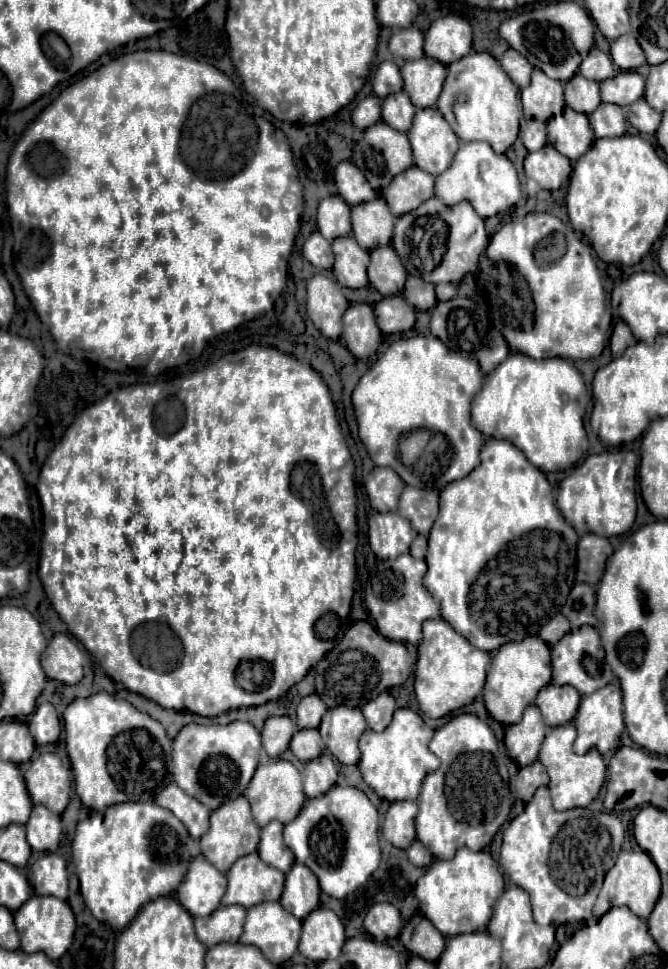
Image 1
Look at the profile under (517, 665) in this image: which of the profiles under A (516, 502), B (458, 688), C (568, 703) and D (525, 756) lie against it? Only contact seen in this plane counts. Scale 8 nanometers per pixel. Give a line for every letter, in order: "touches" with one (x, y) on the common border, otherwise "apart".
A: touches (514, 640)
B: touches (486, 675)
C: touches (539, 691)
D: touches (521, 715)

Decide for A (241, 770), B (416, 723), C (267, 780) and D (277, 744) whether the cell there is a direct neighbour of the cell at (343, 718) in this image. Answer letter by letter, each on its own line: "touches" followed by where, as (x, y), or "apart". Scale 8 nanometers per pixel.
A: apart
B: touches (358, 746)
C: apart
D: apart

